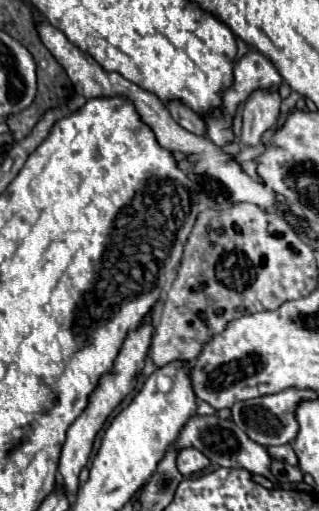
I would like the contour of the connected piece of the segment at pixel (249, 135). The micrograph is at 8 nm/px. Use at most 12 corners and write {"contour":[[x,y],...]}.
{"contour":[[253,91],[243,107],[241,145],[261,143],[279,117],[279,93]]}

